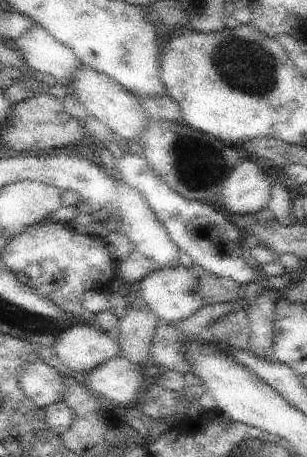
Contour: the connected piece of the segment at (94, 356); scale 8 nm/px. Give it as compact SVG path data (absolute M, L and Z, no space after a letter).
M76 321L65 326L54 339L52 353L69 373L89 373L90 370L122 355L119 342L96 324Z

